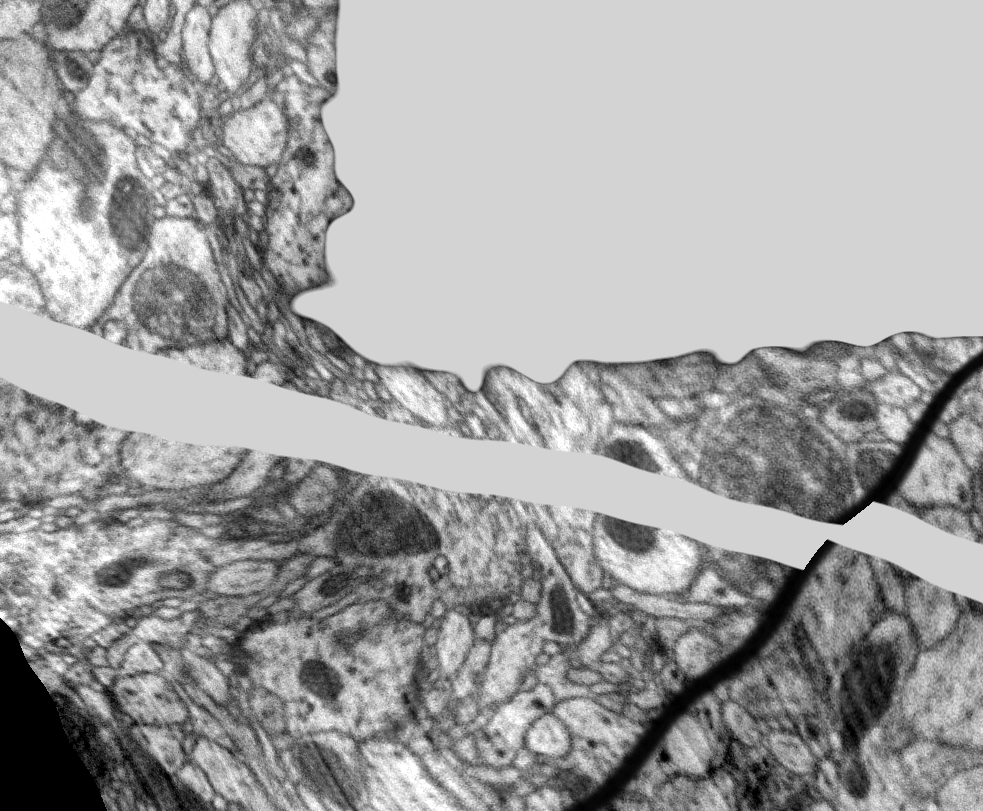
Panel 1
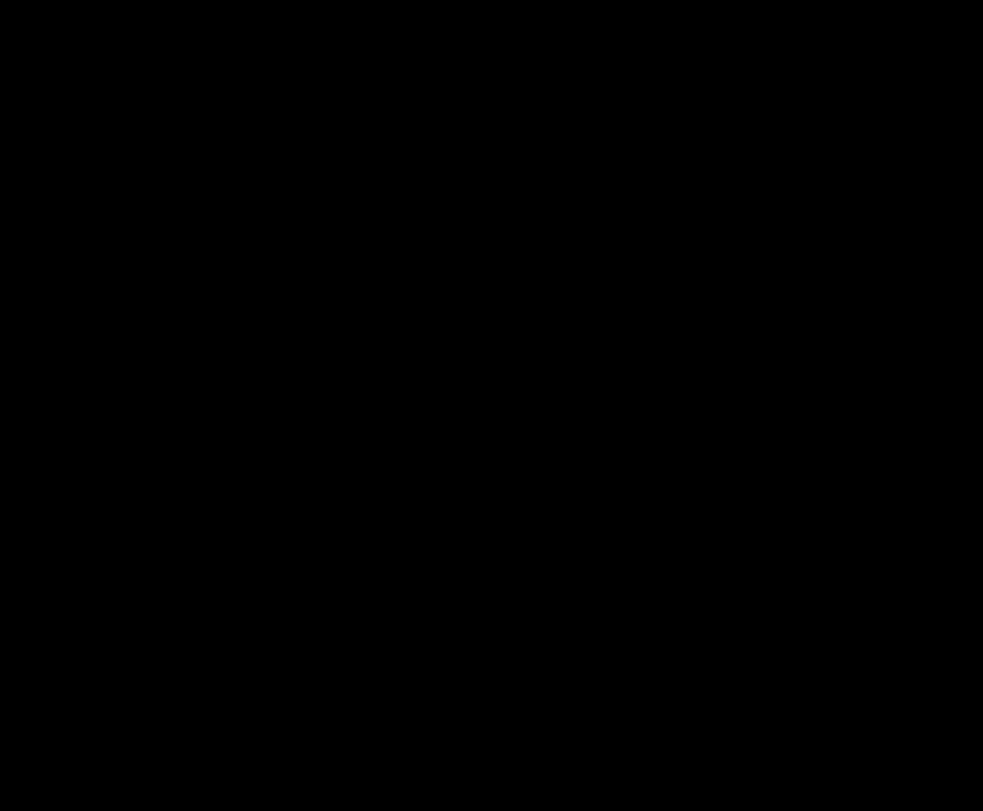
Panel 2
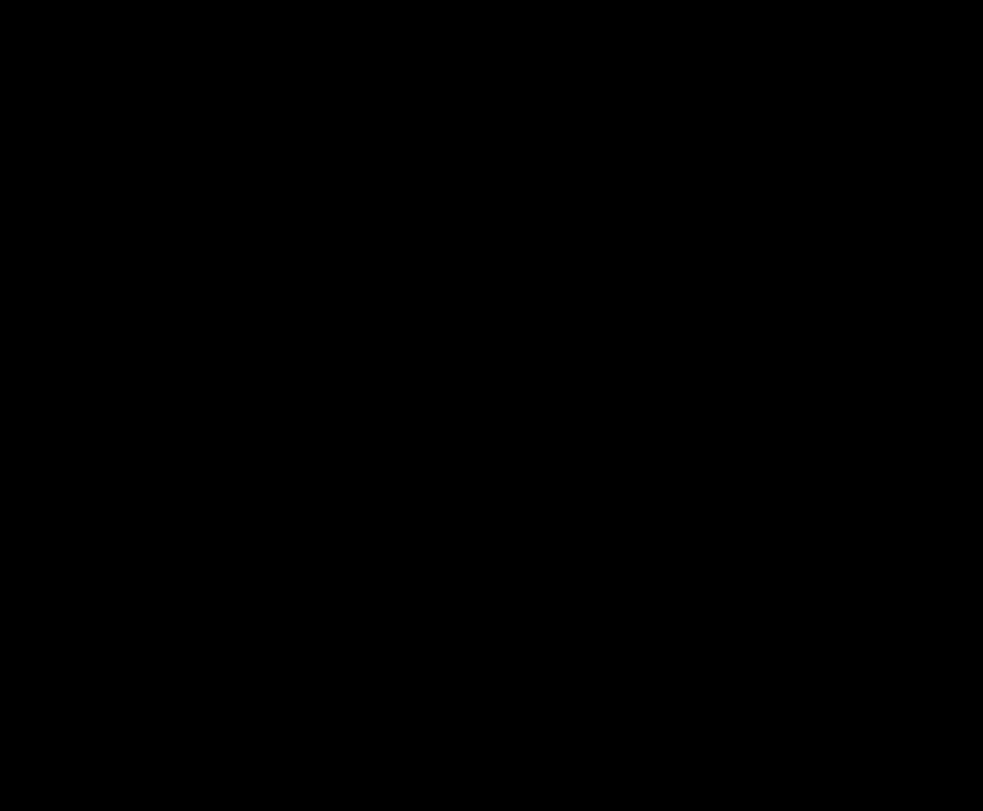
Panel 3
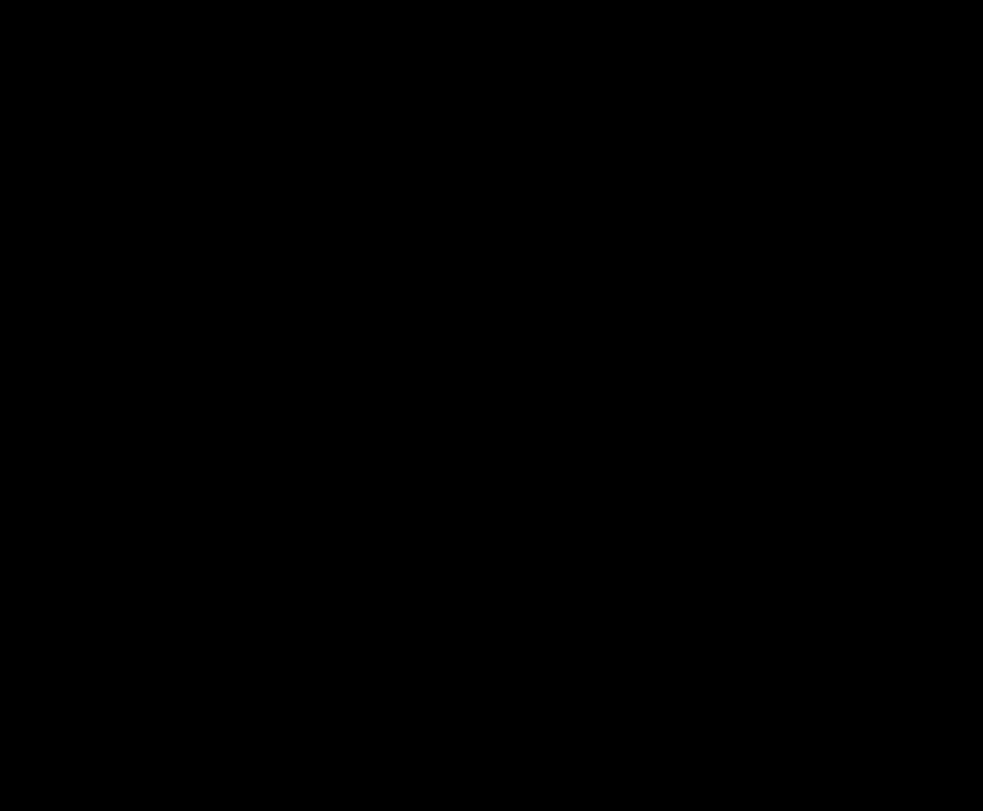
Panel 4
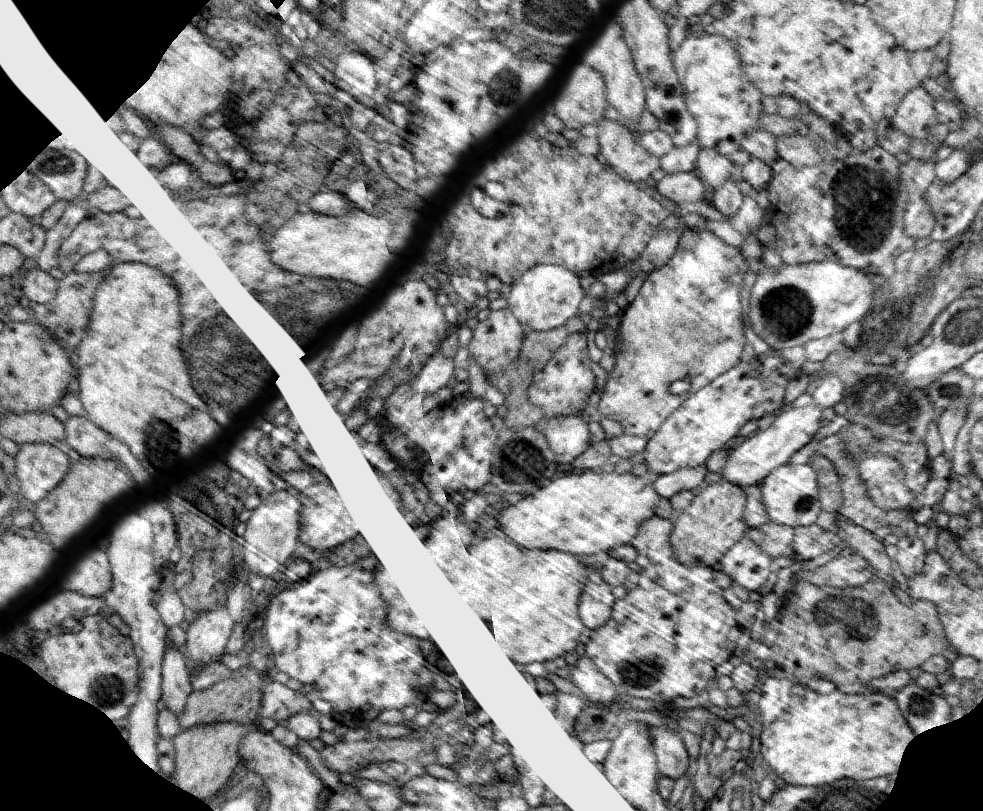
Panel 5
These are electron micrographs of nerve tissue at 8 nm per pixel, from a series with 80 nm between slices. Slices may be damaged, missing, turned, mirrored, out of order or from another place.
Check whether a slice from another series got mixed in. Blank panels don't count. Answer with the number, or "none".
none

